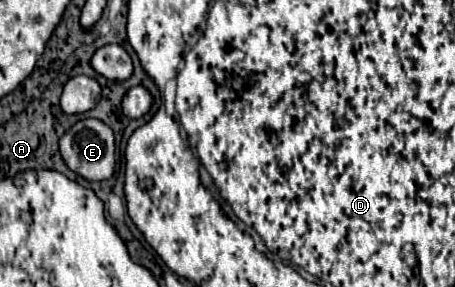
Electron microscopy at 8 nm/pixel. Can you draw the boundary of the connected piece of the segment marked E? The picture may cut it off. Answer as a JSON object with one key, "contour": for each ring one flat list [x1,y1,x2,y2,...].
{"contour":[[83,118,77,124,73,124,69,128,69,132,63,134,63,138,59,140,59,152,61,152,61,158,65,160,67,168,73,170,75,174,83,176,85,180,101,182,101,180,109,180,113,176,115,136,113,136,113,130,97,118]]}

